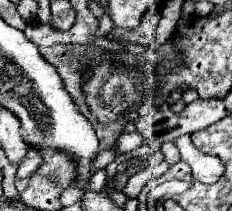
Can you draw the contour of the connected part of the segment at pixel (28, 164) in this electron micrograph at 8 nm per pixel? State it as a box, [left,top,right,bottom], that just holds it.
[17,148,41,178]

